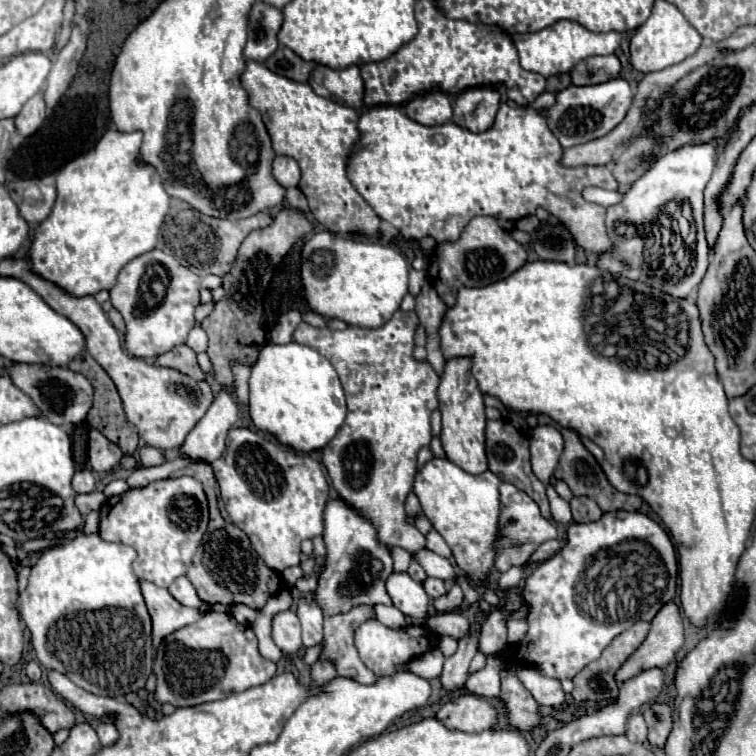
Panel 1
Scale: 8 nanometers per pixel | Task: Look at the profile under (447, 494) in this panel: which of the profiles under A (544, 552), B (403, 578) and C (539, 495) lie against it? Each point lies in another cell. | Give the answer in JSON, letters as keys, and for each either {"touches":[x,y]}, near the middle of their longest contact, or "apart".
{"A":"apart","B":"apart","C":{"touches":[495,474]}}

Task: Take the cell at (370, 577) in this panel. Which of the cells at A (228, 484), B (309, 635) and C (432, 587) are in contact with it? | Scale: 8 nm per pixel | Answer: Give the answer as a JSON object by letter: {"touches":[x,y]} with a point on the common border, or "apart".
{"A":{"touches":[323,517]},"B":{"touches":[318,605]},"C":"apart"}

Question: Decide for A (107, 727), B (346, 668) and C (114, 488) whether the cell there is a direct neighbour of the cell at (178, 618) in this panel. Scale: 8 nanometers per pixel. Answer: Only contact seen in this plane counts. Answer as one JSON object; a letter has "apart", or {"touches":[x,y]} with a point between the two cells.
{"A":"apart","B":"apart","C":"apart"}

